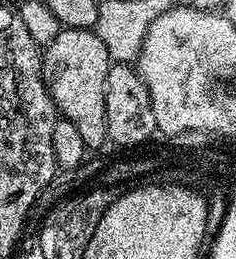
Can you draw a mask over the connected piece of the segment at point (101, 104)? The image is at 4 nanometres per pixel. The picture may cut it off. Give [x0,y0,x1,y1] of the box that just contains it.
[41,27,111,149]

